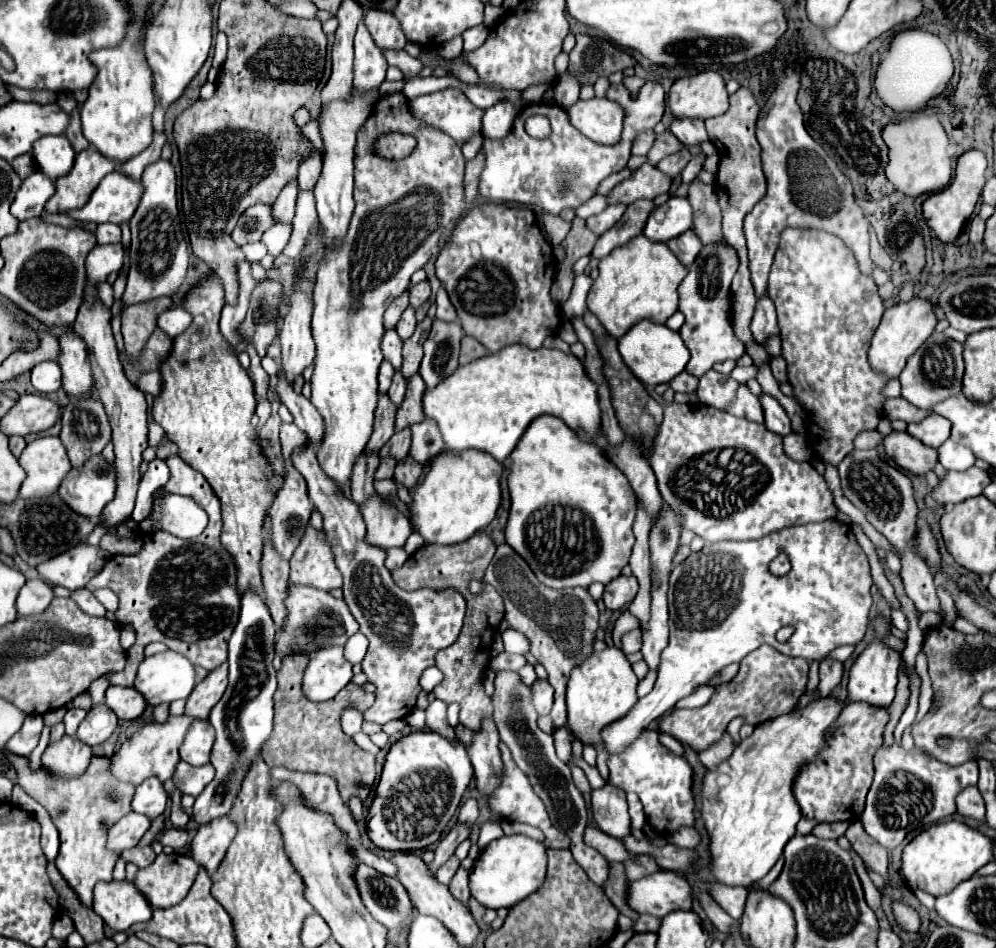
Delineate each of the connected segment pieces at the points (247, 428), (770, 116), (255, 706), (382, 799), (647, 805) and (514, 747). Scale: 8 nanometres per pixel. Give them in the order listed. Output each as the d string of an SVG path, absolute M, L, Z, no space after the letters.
M212 272L192 286L180 304L176 304L174 298L156 298L126 308L122 314L122 334L126 352L138 356L148 334L156 328L158 314L176 306L182 306L192 314L192 324L180 336L172 338L172 348L160 362L158 372L162 374L162 390L154 396L152 416L180 448L180 458L202 472L220 498L224 520L222 544L236 560L238 588L242 594L248 586L262 584L262 522L282 486L282 476L274 472L256 444L256 430L250 426L250 418L256 410L252 380L246 376L248 372L240 366L236 352L218 330L224 304L222 280Z
M788 64L784 74L778 78L776 90L768 96L766 106L758 116L758 142L762 146L764 174L768 180L766 196L752 208L746 216L744 232L748 240L750 272L756 296L768 292L768 274L774 262L774 252L778 248L780 232L788 226L796 228L818 228L830 232L844 240L844 244L854 252L860 270L872 274L872 260L868 256L868 220L862 208L856 204L850 180L840 172L838 164L824 152L820 144L812 140L802 122L802 110L796 104L800 90L800 76Z
M248 588L242 594L240 620L228 642L230 682L224 696L208 716L210 724L216 730L216 742L210 754L210 764L216 768L216 776L208 784L208 788L204 788L204 792L196 798L192 818L198 824L206 824L230 812L240 792L240 784L244 776L248 774L250 766L260 760L262 744L264 740L268 740L272 732L272 714L274 714L272 696L276 692L276 670L272 666L274 636L276 636L276 626L264 604L262 592L258 588Z
M412 732L396 740L384 760L374 800L368 808L368 838L392 852L428 848L438 842L474 776L464 744L452 744L436 732Z
M646 728L620 756L608 758L610 776L608 782L624 792L638 794L648 824L660 836L672 836L674 830L682 826L694 826L694 794L692 794L692 766L672 754L666 746L660 744L658 732Z
M510 670L496 672L494 686L496 686L496 690L492 694L492 704L494 704L494 722L496 722L496 728L500 728L500 740L510 748L516 766L530 778L530 784L532 784L534 792L540 796L540 800L544 802L552 824L572 838L570 850L572 850L576 862L580 862L580 866L584 868L584 872L588 874L588 878L594 884L604 886L604 880L608 880L608 872L610 872L608 860L604 856L600 856L600 852L596 852L594 848L590 848L582 842L582 834L584 834L584 828L588 822L586 804L584 804L582 794L578 792L578 788L572 782L570 766L564 764L562 760L558 760L558 756L554 754L552 736L542 732L536 724L538 712L532 708L530 686L526 686L520 680L520 676Z

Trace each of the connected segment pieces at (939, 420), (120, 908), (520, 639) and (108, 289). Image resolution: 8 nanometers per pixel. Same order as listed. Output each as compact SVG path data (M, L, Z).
M930 414L918 424L908 424L908 434L912 434L924 446L940 448L948 440L950 428L952 428L950 420L946 420L940 414Z
M130 880L96 884L94 912L116 932L124 932L132 924L148 922L152 918L152 906Z
M512 628L504 630L502 640L504 640L504 652L508 654L528 654L530 652L530 640L518 630L512 630Z
M107 282L100 283L97 286L97 290L102 302L108 307L109 310L111 310L114 303L112 286L110 286Z

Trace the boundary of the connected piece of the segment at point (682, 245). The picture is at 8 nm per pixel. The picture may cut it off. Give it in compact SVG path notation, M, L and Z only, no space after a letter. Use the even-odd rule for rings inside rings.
M688 230L688 232L684 232L684 236L676 236L676 240L670 240L668 248L678 256L678 260L684 266L688 266L694 262L696 254L702 250L702 242L694 234L694 230Z

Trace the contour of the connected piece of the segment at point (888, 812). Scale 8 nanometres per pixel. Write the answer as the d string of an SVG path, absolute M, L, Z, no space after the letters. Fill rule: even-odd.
M892 742L874 754L874 782L870 786L860 822L876 842L888 850L894 850L908 832L952 816L956 812L956 796L966 786L974 784L978 784L976 760L950 766L920 748L904 750L900 742Z

